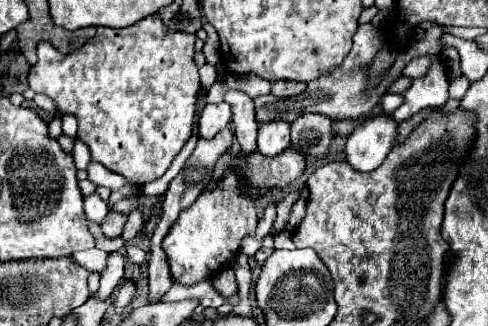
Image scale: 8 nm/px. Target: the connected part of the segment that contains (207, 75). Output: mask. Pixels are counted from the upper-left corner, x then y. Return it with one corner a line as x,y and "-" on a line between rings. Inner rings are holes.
204,63
202,67
200,67
200,81
202,81
202,87
204,89
208,89
214,81
216,81
216,67
214,65
210,65
210,63

